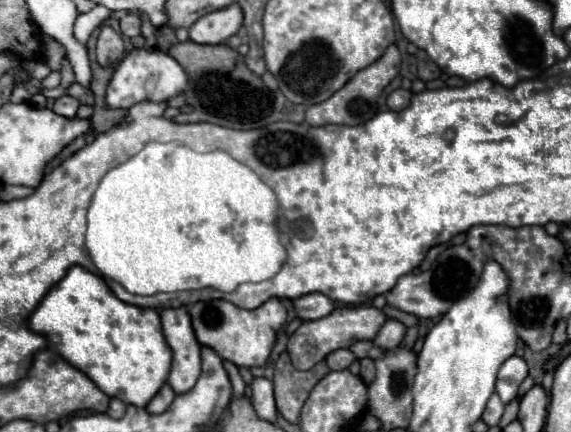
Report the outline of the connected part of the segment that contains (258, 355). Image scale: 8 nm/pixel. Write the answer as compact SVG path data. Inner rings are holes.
M274 297L268 299L264 305L254 309L254 339L252 339L252 311L240 309L230 301L204 301L194 303L188 307L188 313L192 317L192 327L196 333L196 339L200 337L200 345L214 349L222 359L234 363L236 367L262 367L266 365L274 345L276 335L286 323L286 309L284 305Z

